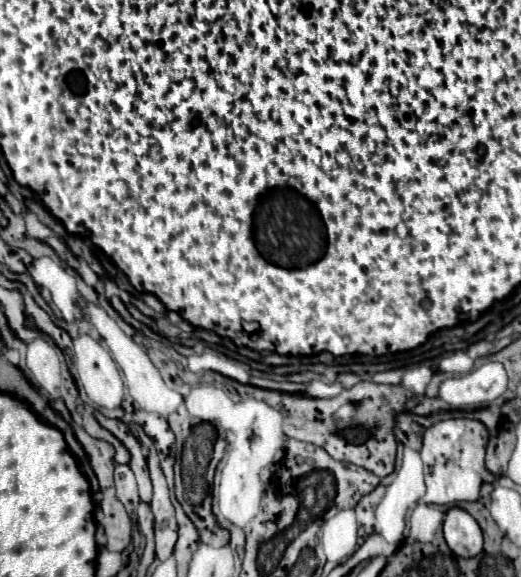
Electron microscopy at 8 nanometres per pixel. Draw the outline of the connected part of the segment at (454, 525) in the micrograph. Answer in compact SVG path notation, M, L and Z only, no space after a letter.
M451 508L445 514L443 532L449 548L461 558L473 558L483 550L483 536L477 520L461 508Z

